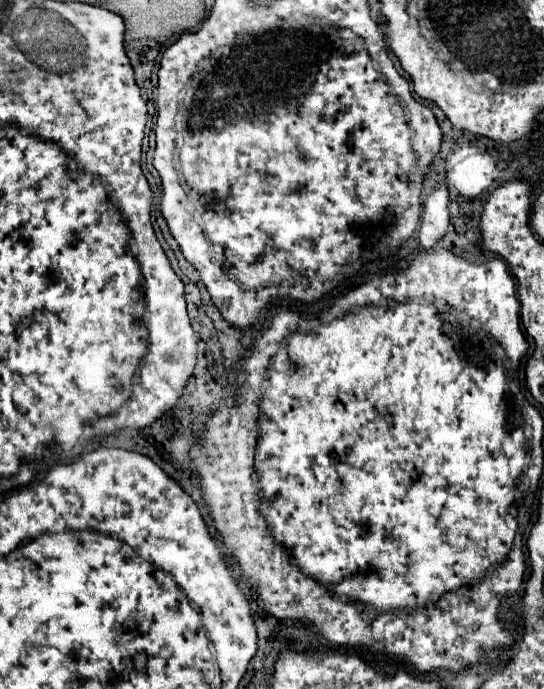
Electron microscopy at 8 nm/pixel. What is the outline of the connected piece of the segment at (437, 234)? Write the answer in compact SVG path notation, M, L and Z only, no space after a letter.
M442 185L442 187L436 187L424 201L422 225L420 225L420 231L418 231L420 249L428 251L440 239L444 239L446 233L448 233L448 223L450 223L448 191L446 191L446 185Z

